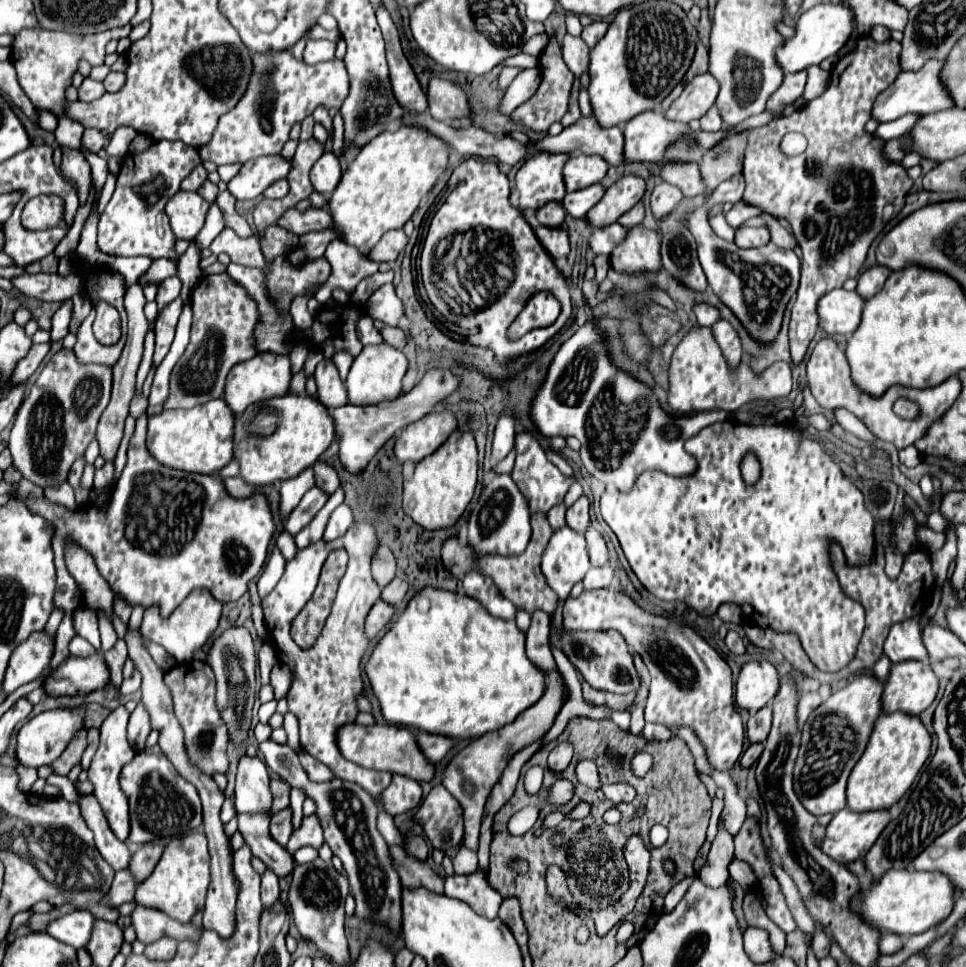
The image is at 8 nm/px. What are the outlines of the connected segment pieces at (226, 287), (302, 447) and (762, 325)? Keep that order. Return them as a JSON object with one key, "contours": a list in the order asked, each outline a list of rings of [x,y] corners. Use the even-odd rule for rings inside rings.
{"contours":[[[[228,273],[202,277],[192,295],[192,307],[194,307],[194,323],[190,343],[172,369],[170,393],[164,403],[164,409],[196,407],[200,403],[222,397],[228,371],[236,363],[256,355],[254,349],[254,325],[258,321],[256,303],[246,295],[246,291],[238,283],[230,279]]],[[[284,395],[248,407],[236,417],[234,459],[240,465],[240,477],[254,487],[292,479],[312,467],[334,439],[334,421],[328,409],[308,395]],[[264,421],[268,427],[264,427]]],[[[736,175],[724,183],[720,183],[712,195],[706,199],[702,207],[698,207],[686,221],[686,227],[694,235],[698,243],[698,257],[702,263],[702,269],[708,277],[708,285],[712,291],[720,297],[720,301],[732,309],[732,313],[740,319],[748,335],[762,343],[770,345],[776,341],[784,311],[792,295],[798,291],[798,279],[800,279],[800,259],[792,249],[780,249],[774,243],[768,243],[758,249],[740,249],[718,235],[714,235],[710,223],[708,223],[708,209],[714,201],[740,201],[744,193],[744,177]]]]}

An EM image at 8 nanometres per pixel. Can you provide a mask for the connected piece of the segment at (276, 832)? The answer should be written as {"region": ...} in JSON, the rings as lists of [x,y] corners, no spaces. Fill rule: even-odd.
{"region":[[[286,807],[282,811],[276,811],[270,819],[270,833],[272,837],[286,847],[290,835],[292,835],[292,807]]]}

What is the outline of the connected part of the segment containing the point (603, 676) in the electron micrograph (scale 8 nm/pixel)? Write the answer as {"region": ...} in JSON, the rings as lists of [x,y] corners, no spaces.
{"region":[[[560,627],[556,633],[552,633],[550,643],[570,659],[570,663],[594,689],[620,693],[620,695],[638,691],[640,677],[636,675],[628,645],[618,631],[564,631]]]}

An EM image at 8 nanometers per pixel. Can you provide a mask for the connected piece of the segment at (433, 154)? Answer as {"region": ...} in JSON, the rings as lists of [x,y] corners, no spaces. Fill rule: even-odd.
{"region":[[[398,127],[396,131],[384,131],[360,149],[348,165],[348,171],[342,175],[338,189],[332,193],[328,211],[334,217],[334,229],[306,233],[300,237],[298,247],[304,249],[306,259],[312,261],[324,255],[326,245],[332,239],[340,239],[358,247],[366,257],[386,231],[404,227],[404,223],[418,209],[422,197],[434,187],[446,167],[446,143],[436,139],[436,135],[424,127]]]}

